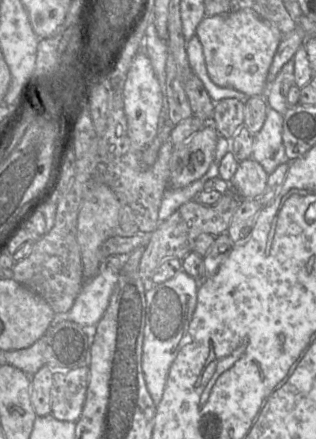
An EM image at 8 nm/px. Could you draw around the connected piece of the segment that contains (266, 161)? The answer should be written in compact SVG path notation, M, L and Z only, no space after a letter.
M267 108L267 116L261 130L255 135L252 158L271 174L280 164L288 161L283 143L283 115Z

